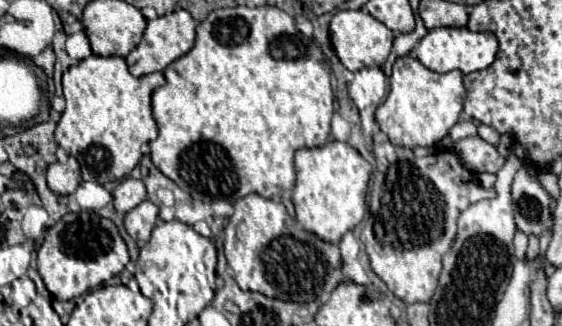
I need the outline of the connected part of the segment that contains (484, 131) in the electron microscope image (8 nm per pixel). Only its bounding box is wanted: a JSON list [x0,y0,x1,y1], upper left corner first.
[479,125,499,145]

